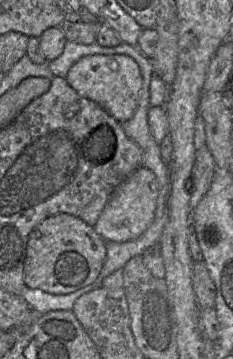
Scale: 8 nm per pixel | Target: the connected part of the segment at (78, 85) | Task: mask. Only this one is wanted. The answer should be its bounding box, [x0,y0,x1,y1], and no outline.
[65,55,142,122]

